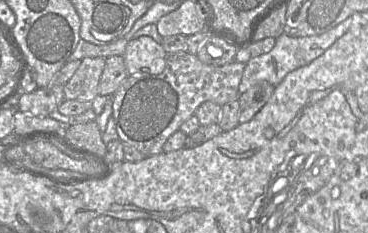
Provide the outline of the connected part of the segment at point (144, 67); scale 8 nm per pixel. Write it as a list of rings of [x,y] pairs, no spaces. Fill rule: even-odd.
[[[149,36],[129,40],[123,54],[129,75],[162,73],[166,66],[166,56],[162,45]]]

